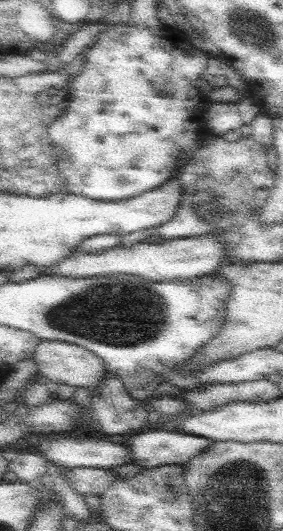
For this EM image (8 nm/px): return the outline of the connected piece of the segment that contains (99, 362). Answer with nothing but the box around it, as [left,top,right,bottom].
[32,340,108,390]

